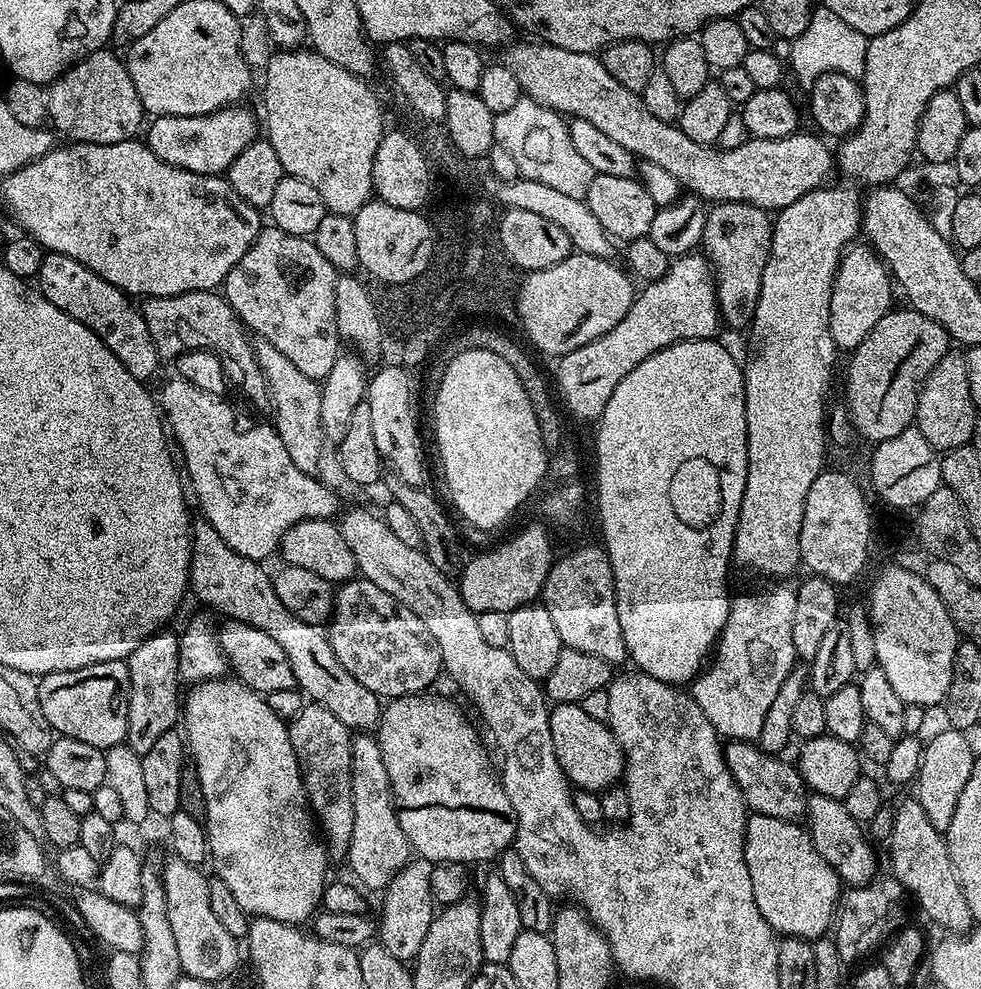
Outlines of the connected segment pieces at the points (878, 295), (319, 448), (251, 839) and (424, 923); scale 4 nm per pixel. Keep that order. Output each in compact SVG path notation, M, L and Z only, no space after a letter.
M851 245L840 260L832 283L830 300L830 334L837 349L852 351L862 339L891 311L894 286L882 259L869 245Z
M257 339L254 344L256 361L260 364L262 374L268 383L270 397L270 412L276 415L274 427L278 438L282 438L282 446L290 453L290 459L298 470L307 476L312 476L326 487L333 490L347 489L346 470L342 470L342 462L336 457L336 448L326 446L324 427L322 426L322 398L320 397L321 385L312 380L278 346L270 346L270 342Z
M221 678L219 680L203 680L200 684L193 684L187 689L182 700L182 735L186 741L186 752L196 763L196 780L200 783L200 792L204 795L204 812L202 820L208 833L208 854L210 864L216 867L215 875L234 894L234 902L242 906L249 917L270 918L274 922L283 924L303 925L315 917L321 907L324 885L329 879L328 864L330 857L323 839L318 835L317 825L314 823L312 809L308 806L308 795L304 789L304 779L298 766L298 758L294 754L294 746L290 746L290 734L285 720L278 718L274 710L270 710L267 699L253 688L247 688L235 678Z
M409 859L382 892L384 901L380 904L378 915L378 943L389 954L394 954L394 958L405 962L416 959L434 917L434 901L430 890L432 865L431 860Z

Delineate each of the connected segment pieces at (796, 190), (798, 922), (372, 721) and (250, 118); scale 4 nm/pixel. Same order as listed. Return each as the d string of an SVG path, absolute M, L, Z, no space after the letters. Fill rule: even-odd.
M543 42L520 43L503 49L502 63L514 70L514 78L518 78L520 91L527 99L565 117L590 122L613 142L630 150L632 156L664 167L670 175L678 178L681 189L705 202L713 205L742 202L767 212L777 212L790 206L790 202L798 202L802 194L825 187L833 179L833 149L828 149L827 142L819 140L812 132L799 130L784 138L758 138L754 144L728 149L700 145L688 138L675 123L650 114L641 93L626 90L626 86L606 70L599 55L562 50L562 46ZM763 148L768 148L768 158L764 158Z
M818 850L802 854L800 860L772 860L772 876L750 876L750 882L754 882L754 902L758 902L762 918L781 937L815 942L833 927L842 881Z
M200 518L195 521L192 530L192 565L188 571L188 582L191 595L196 595L208 608L221 612L221 617L238 622L246 622L250 626L258 626L258 630L266 630L282 650L290 658L290 670L294 670L296 687L304 693L311 703L326 706L338 722L342 722L349 730L360 734L368 734L380 723L382 711L381 697L374 695L338 658L328 641L327 631L319 624L302 622L302 618L294 618L282 601L278 599L278 590L274 590L274 582L270 572L259 560L251 560L226 546L222 542L218 530L210 526L208 521Z
M229 106L220 108L216 112L211 112L205 116L157 116L147 125L148 137L146 143L150 150L154 150L154 154L158 154L158 158L162 158L162 162L166 162L170 166L178 166L182 170L190 170L198 174L206 174L207 176L215 176L217 174L227 173L228 167L234 162L234 158L238 158L238 154L242 154L242 150L246 150L246 146L250 146L250 142L257 139L258 132L256 132L256 124L258 128L258 116L251 112L250 109L244 108L245 106Z

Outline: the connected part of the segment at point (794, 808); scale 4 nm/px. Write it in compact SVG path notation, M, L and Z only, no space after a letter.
M731 742L723 745L724 761L742 794L745 804L757 816L782 818L782 822L800 824L807 817L810 789L795 763L787 764L779 755L762 751L749 742L744 748L735 748Z

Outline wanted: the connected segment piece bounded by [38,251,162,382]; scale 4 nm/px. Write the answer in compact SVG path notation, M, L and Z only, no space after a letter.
M50 251L44 253L44 261L38 277L38 291L47 300L54 302L58 310L70 314L70 318L94 330L94 334L98 334L98 338L106 342L110 354L120 357L122 366L126 366L126 370L130 370L134 378L145 382L151 381L150 378L155 374L156 367L162 363L162 357L156 349L154 338L150 338L143 311L137 305L136 308L132 305L135 303L127 292L106 282L106 278L94 274L94 270L82 266L82 262L66 254Z

